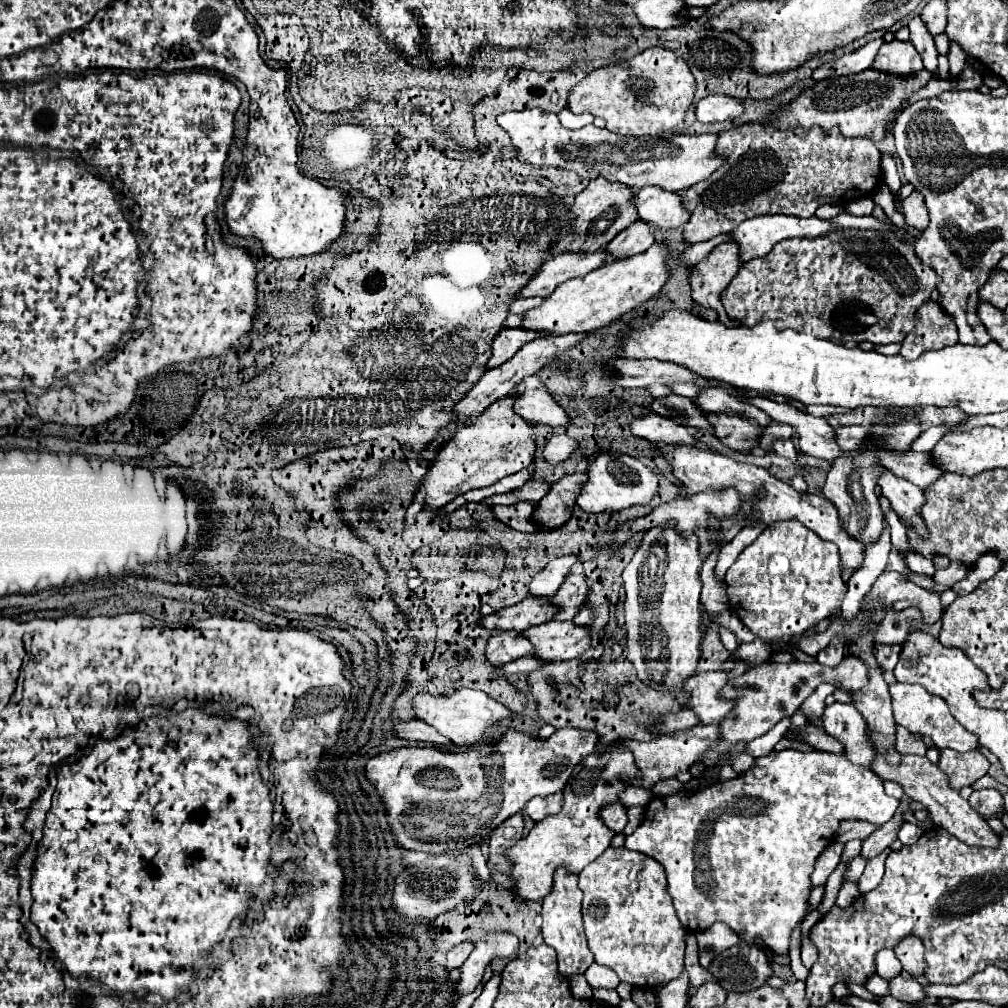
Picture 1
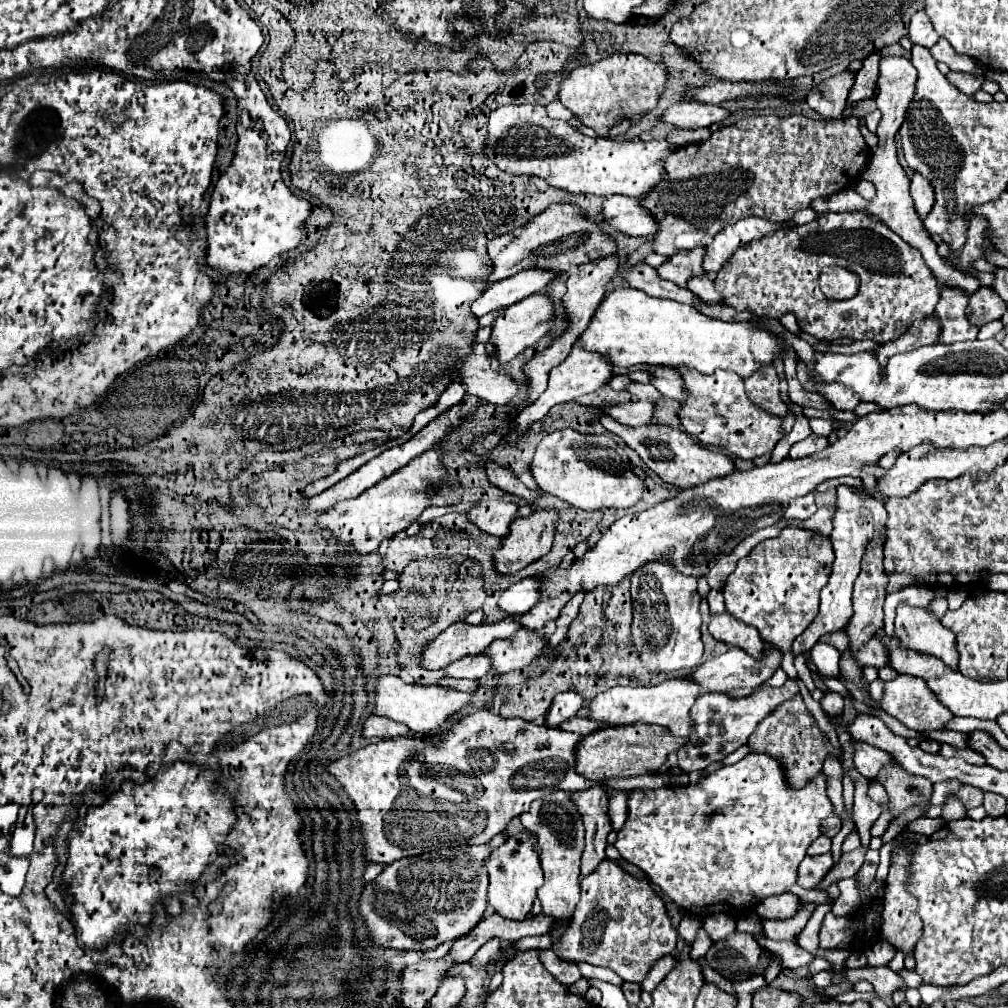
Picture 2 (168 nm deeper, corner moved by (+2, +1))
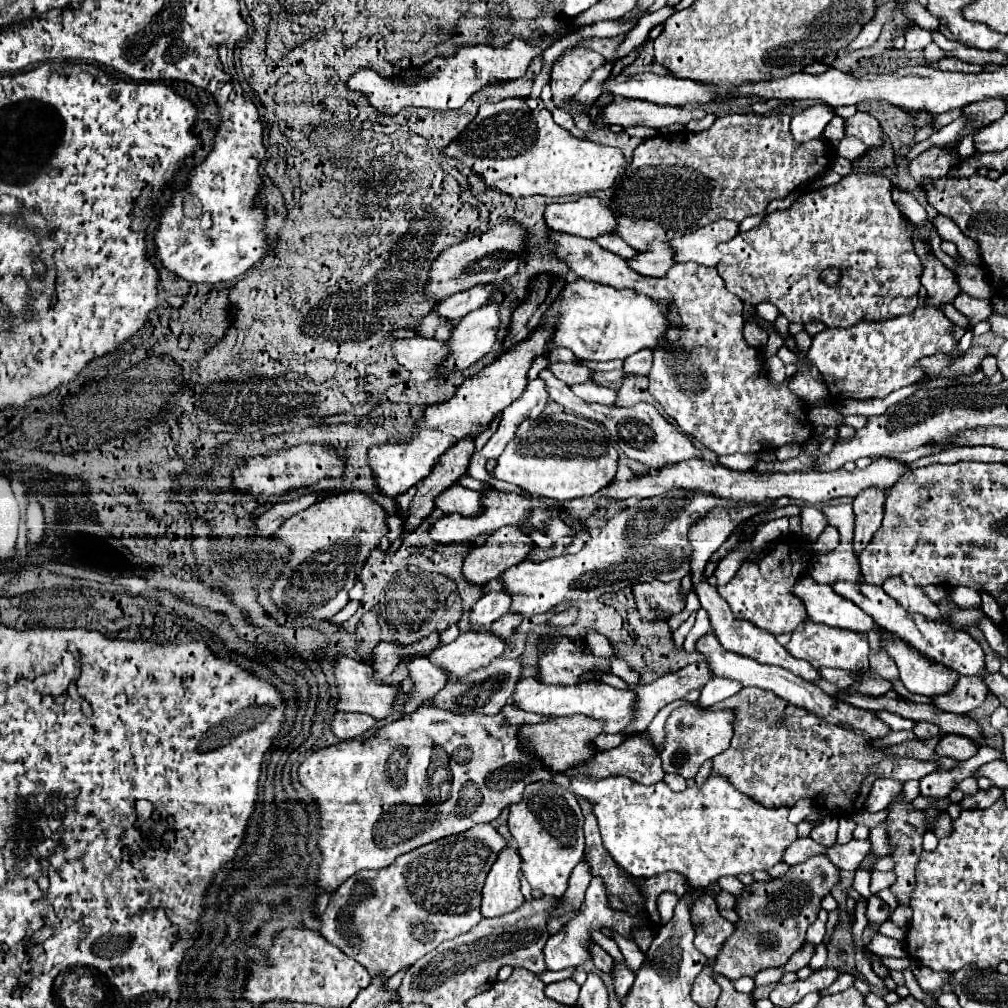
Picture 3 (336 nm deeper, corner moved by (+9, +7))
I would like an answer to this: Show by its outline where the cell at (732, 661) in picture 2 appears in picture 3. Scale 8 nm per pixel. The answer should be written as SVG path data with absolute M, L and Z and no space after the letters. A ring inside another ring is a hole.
M698 662L688 664L676 672L668 672L650 684L638 684L634 714L636 718L626 732L644 732L650 720L658 714L658 710L662 710L666 704L674 700L682 700L692 690L702 690L704 684L708 684L712 678L716 676L710 672L710 666L706 662Z

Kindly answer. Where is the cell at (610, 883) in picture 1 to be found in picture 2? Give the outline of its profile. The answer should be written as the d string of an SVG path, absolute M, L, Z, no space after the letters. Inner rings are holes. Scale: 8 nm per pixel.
M605 860L601 866L581 882L581 902L575 908L575 914L561 934L561 938L553 944L553 952L563 962L587 962L593 966L605 966L617 972L625 982L641 982L649 968L665 954L673 954L677 948L677 932L671 926L663 900L651 890L647 880L637 880L629 876L617 862Z

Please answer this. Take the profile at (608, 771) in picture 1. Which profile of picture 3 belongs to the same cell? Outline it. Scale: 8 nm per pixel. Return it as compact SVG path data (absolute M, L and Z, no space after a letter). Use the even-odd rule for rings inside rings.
M506 846L498 854L498 860L492 864L482 888L482 916L492 918L510 914L514 908L524 904L524 896L520 892L520 864L522 858L516 848Z

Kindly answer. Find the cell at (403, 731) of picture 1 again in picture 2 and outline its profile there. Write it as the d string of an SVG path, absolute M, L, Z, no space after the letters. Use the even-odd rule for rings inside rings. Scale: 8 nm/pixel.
M369 716L363 724L363 738L397 738L397 736L409 736L407 726L393 722L389 718L381 716Z

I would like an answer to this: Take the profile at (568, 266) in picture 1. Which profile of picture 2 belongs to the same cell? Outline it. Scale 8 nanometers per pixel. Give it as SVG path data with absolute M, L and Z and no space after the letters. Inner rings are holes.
M525 270L513 278L507 278L505 282L495 282L471 304L471 312L479 318L493 310L511 306L531 294L541 292L553 278L557 278L557 274L549 274L549 270Z

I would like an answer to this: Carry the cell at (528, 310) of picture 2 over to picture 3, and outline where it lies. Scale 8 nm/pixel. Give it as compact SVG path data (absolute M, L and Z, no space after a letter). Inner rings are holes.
M490 302L460 320L460 324L450 334L450 356L446 358L446 366L452 370L464 370L484 358L498 336L502 304Z

